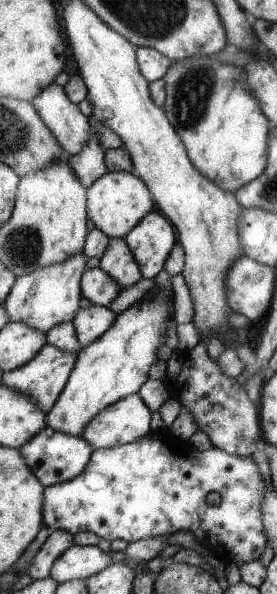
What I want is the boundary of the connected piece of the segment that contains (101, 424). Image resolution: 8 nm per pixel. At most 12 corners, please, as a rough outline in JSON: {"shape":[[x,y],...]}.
{"shape":[[135,392],[104,407],[79,436],[95,450],[147,434]]}

